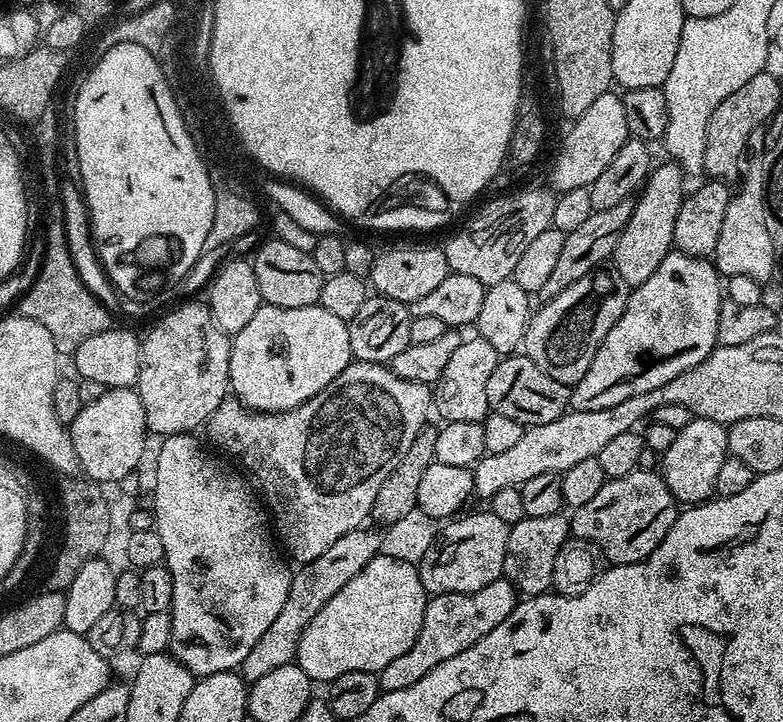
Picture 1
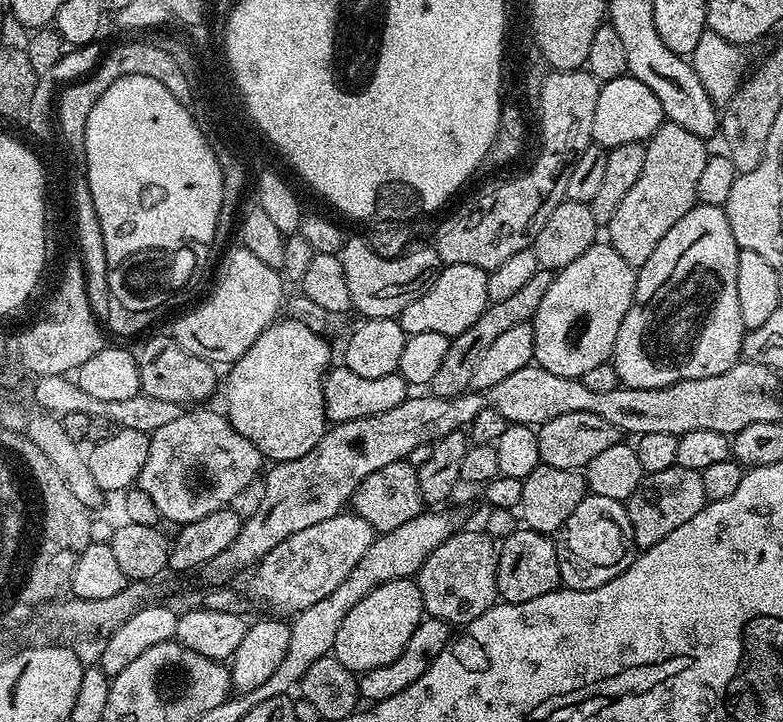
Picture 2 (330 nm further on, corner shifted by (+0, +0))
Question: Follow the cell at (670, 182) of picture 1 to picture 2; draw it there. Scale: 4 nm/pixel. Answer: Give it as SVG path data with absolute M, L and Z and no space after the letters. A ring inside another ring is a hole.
M665 122L646 141L646 163L642 165L642 178L630 189L630 194L622 198L614 218L606 225L607 243L612 245L626 262L639 269L654 254L658 242L666 238L670 226L682 218L691 208L696 207L698 177L706 166L710 152L704 149L705 141L684 130L682 126Z

